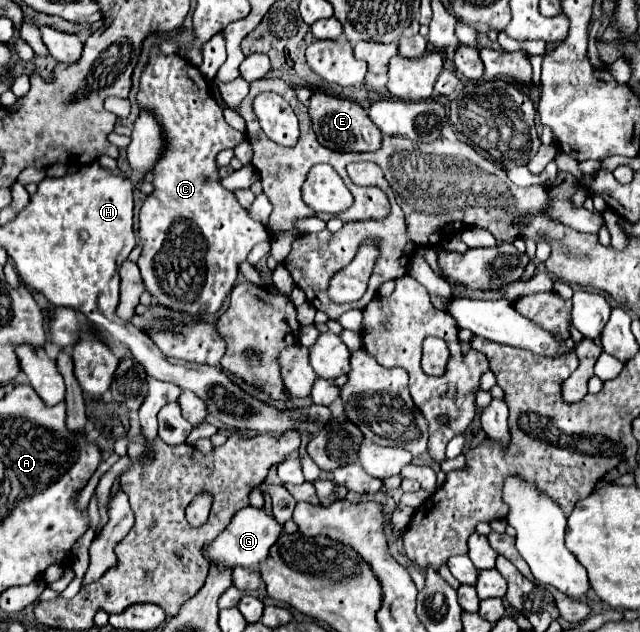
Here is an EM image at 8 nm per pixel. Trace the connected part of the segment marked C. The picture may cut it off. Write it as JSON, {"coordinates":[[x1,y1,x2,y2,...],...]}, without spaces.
{"coordinates":[[157,46,151,50,149,64,141,74,137,100,141,108,149,108,157,114,167,134,167,152,153,168,155,192,143,202,139,212,139,236,143,240,143,252,137,266,141,270,145,288,151,292,157,304,169,306,173,310,189,312,193,316,215,314,237,278,239,262,247,258,255,244,273,240,269,228,251,220,247,210,237,204,233,192,219,184,215,164,217,152,237,146,245,140,245,136,225,122,223,110,213,100,209,84,201,72,193,64,185,62,185,58,179,54,161,56]]}

